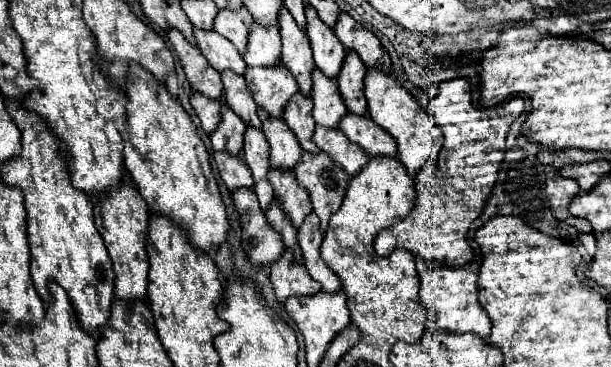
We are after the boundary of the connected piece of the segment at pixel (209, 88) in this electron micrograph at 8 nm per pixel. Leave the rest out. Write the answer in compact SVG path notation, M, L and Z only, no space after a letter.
M168 31L168 39L176 49L176 55L184 67L190 85L208 99L220 99L224 89L220 81L220 73L214 67L210 67L210 63L204 59L198 47L190 45L180 31Z

